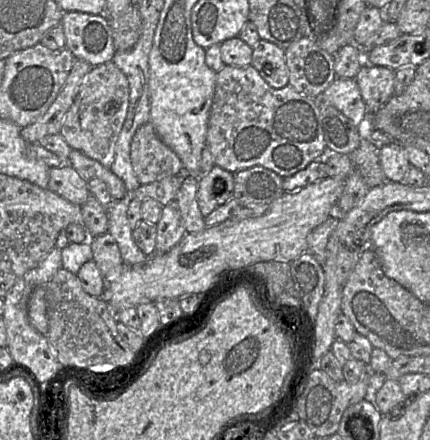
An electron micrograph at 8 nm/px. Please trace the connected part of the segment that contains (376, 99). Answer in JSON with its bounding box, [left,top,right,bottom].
[355,63,395,113]

